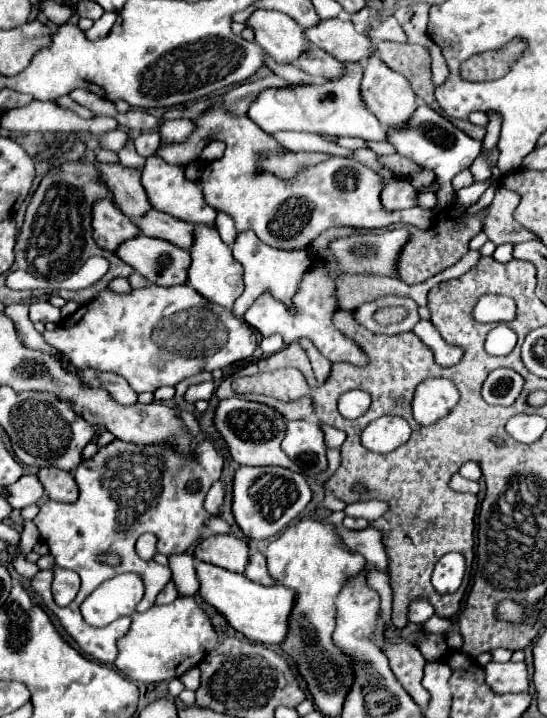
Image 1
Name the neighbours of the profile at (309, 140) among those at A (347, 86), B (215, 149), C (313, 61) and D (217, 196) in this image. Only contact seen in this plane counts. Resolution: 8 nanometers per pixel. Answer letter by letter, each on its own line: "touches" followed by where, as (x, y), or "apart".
A: touches (296, 131)
B: apart
C: apart
D: touches (278, 142)

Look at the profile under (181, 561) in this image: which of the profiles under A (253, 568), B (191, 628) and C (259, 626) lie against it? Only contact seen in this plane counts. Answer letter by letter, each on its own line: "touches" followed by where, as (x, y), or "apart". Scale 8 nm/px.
A: apart
B: touches (186, 595)
C: touches (197, 575)

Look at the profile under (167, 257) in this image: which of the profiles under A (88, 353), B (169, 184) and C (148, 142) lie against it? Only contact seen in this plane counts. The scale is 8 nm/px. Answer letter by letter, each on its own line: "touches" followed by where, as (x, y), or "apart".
A: touches (167, 286)
B: apart
C: apart

